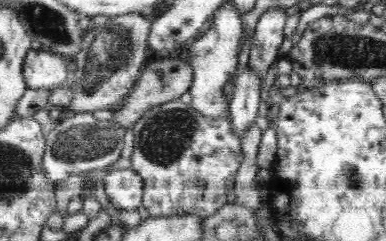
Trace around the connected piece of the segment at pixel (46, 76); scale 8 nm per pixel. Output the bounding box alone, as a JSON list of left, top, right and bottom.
[22,48,70,90]

